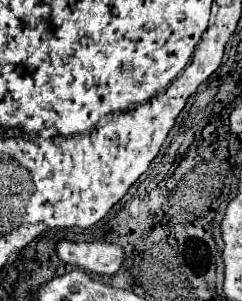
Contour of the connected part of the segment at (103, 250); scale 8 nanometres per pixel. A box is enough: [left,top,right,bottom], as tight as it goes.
[57,241,123,275]

